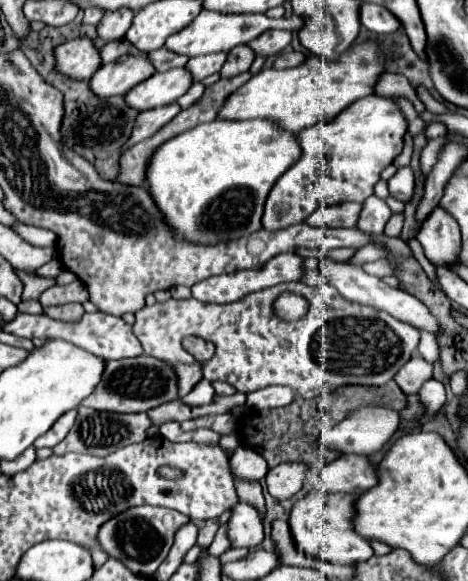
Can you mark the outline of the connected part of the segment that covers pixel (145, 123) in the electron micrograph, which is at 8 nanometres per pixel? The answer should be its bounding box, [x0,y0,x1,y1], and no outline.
[121,104,181,152]

